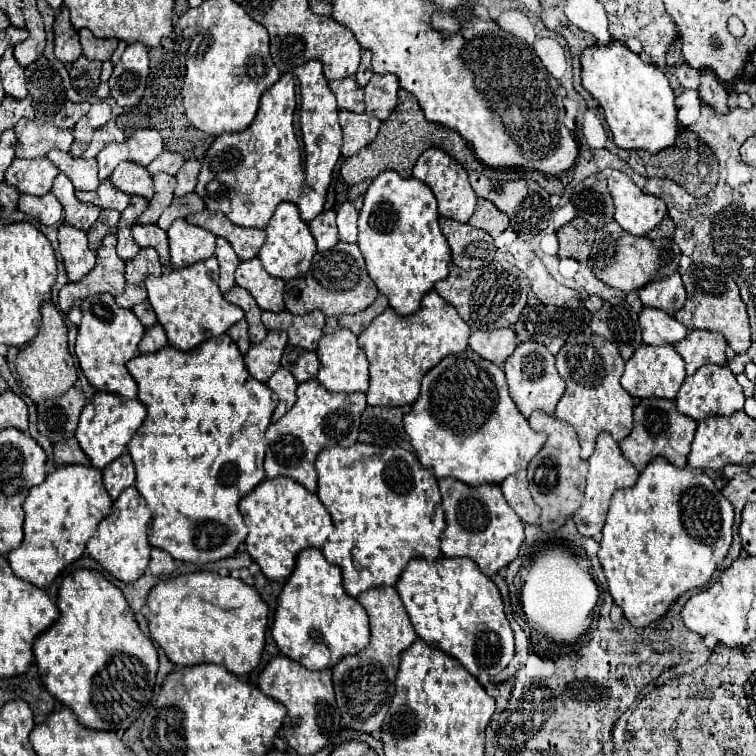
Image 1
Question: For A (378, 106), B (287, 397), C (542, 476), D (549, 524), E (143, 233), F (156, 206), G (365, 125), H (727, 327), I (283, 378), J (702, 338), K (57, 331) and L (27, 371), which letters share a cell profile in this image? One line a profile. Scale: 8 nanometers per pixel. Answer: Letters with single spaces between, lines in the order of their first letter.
A
B I
C D
E
F
G
H
J
K L

